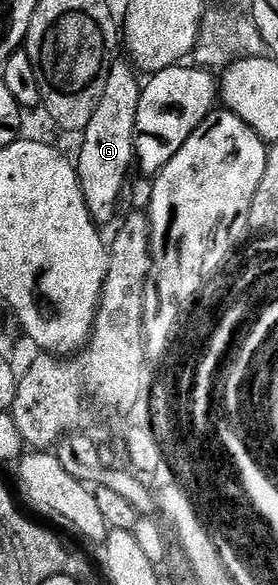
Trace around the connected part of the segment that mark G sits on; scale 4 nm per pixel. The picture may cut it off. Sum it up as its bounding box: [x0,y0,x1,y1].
[75,60,142,227]

